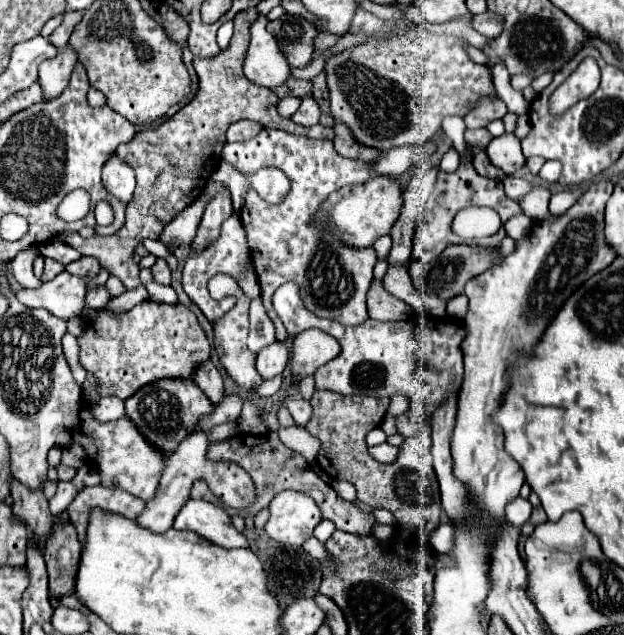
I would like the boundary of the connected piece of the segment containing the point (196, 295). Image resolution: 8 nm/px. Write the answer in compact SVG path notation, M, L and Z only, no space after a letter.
M232 214L220 230L220 238L216 242L212 242L210 246L206 246L202 252L198 254L190 254L190 258L186 260L184 268L182 268L182 288L184 292L190 296L190 300L204 312L204 316L208 318L208 322L218 322L224 314L228 314L234 304L236 304L236 296L226 296L222 300L214 300L208 292L208 282L212 276L216 274L228 274L234 280L238 280L246 270L248 270L248 260L250 260L250 250L248 250L248 242L246 242L246 234L242 230L240 218L238 214Z

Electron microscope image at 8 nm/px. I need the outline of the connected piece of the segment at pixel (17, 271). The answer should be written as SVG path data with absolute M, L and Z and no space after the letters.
M37 245L19 252L12 260L12 274L22 288L40 288L42 280L34 276L33 262L40 255Z

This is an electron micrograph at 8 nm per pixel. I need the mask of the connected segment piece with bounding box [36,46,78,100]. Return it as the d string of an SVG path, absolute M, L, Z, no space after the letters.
M66 46L58 52L56 58L50 58L40 64L36 82L42 88L44 100L52 100L62 94L62 90L68 86L74 62L78 62L78 56L74 54L74 50L70 50L70 46Z

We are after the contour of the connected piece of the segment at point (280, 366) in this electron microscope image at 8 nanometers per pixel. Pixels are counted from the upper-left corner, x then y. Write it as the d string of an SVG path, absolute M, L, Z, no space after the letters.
M274 342L266 348L262 348L256 356L256 370L264 380L280 376L284 372L286 364L288 364L288 350L280 342Z

